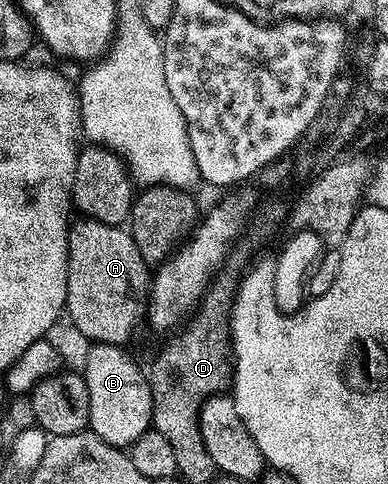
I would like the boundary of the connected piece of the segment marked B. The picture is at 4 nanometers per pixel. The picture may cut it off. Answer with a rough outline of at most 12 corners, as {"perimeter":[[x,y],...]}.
{"perimeter":[[93,343],[88,428],[127,449],[152,428],[152,391],[119,344]]}

